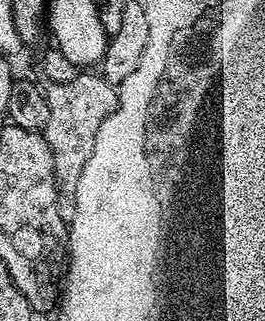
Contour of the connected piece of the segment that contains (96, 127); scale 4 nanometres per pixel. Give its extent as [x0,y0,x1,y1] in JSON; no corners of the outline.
[44,71,116,219]

